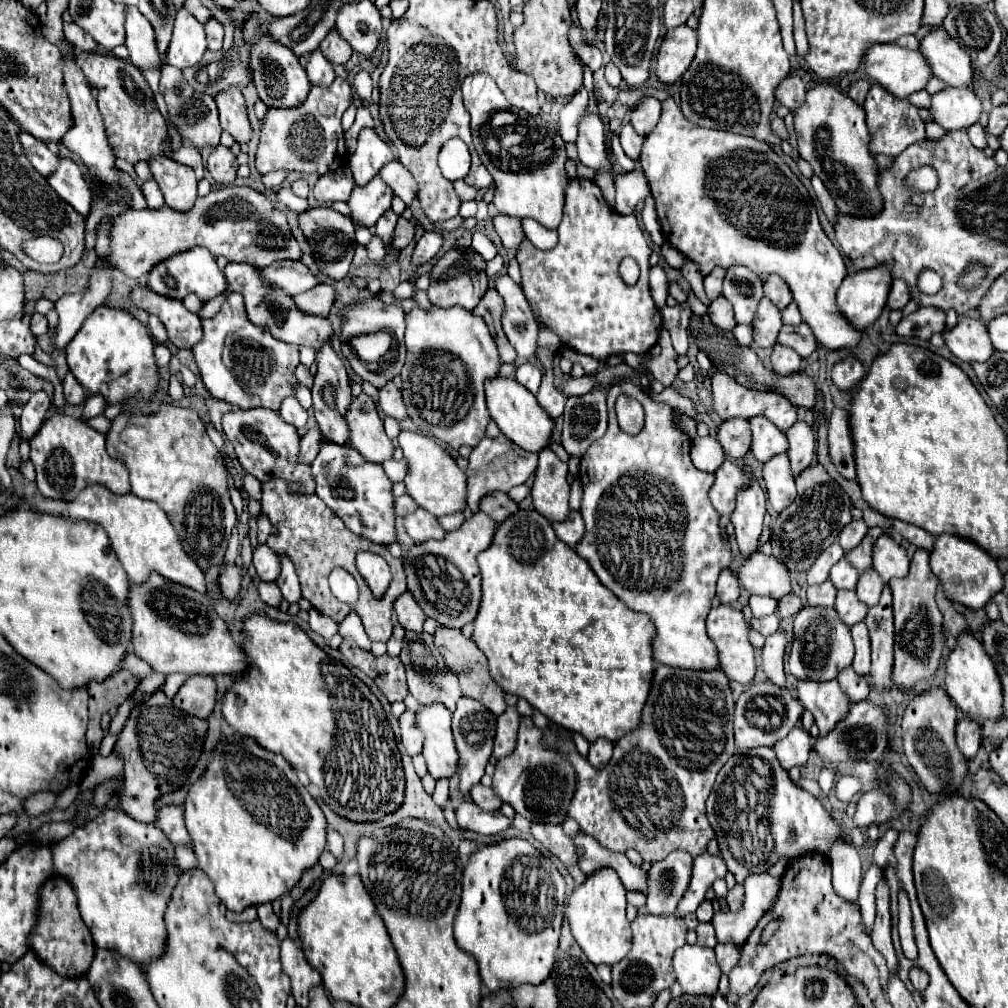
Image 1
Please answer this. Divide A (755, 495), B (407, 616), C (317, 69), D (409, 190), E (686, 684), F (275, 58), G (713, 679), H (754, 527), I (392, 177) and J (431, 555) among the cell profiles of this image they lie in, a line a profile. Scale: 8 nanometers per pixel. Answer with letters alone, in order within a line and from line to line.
A H
B
C
D I
E G
F
J

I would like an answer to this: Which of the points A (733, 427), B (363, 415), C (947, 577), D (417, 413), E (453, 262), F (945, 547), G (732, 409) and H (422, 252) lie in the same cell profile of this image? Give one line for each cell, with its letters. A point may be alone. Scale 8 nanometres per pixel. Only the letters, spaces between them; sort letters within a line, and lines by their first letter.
A
B
C F
D
E
G
H

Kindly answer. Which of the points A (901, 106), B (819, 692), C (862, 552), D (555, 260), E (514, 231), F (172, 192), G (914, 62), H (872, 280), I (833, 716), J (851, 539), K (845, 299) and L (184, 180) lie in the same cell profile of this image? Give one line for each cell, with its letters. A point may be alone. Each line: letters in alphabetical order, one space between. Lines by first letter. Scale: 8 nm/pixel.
A
B I
C
D
E
F L
G
H K
J

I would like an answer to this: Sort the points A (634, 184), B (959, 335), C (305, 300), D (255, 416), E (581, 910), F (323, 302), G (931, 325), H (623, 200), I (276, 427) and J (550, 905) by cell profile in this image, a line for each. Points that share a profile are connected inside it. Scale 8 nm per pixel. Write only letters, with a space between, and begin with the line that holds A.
A H
B
C F
D I
E
G
J

